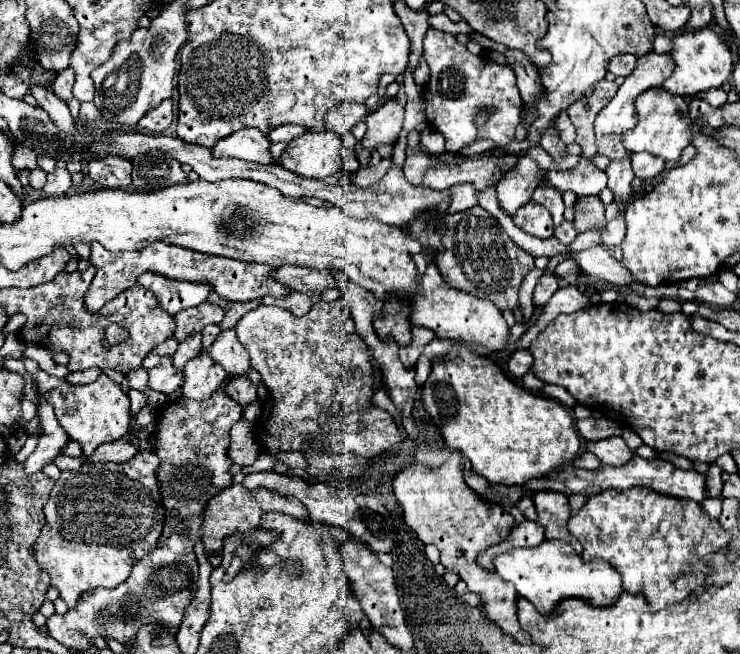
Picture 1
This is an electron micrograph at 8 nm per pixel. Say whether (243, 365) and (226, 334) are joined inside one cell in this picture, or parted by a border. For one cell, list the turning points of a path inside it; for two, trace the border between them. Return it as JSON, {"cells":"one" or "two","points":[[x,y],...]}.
{"cells":"one","points":[[230,357]]}

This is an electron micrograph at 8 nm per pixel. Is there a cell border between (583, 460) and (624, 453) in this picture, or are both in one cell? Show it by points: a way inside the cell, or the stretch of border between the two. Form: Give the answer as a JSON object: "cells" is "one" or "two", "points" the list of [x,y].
{"cells":"two","points":[[583,450],[587,450],[591,453],[594,453],[601,460],[602,464]]}

